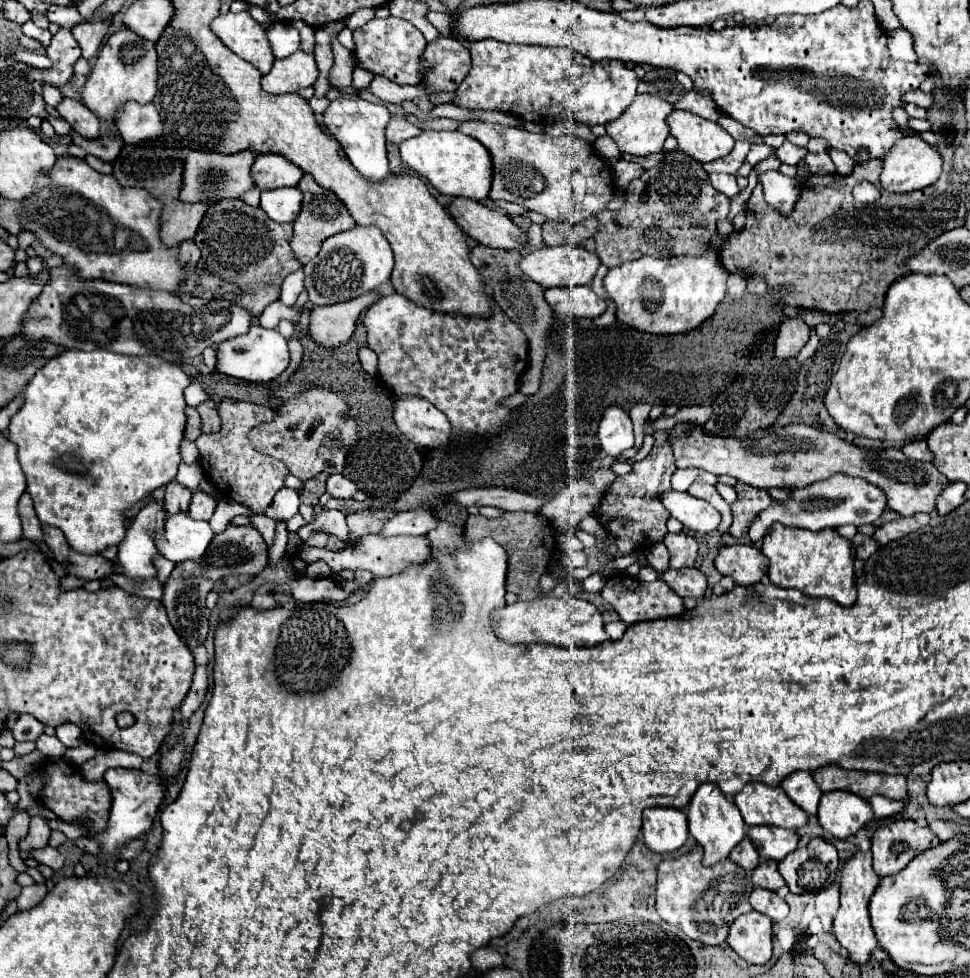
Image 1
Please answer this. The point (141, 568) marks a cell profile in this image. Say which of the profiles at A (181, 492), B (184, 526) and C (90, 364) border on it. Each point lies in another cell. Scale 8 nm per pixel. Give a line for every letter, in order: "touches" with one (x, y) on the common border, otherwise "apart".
A: touches (164, 508)
B: touches (159, 534)
C: touches (123, 537)

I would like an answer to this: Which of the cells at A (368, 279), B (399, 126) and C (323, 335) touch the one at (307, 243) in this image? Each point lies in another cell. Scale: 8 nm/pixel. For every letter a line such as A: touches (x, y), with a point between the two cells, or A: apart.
A: touches (326, 239)
B: apart
C: apart

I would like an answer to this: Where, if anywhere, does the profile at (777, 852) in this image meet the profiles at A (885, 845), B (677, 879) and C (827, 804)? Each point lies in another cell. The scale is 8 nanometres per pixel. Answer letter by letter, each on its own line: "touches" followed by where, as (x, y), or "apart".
A: apart
B: apart
C: apart

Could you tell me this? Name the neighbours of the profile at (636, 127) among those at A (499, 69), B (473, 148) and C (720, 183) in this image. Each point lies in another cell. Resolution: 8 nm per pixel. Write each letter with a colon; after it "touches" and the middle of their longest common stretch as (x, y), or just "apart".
A: touches (622, 112)
B: apart
C: apart

